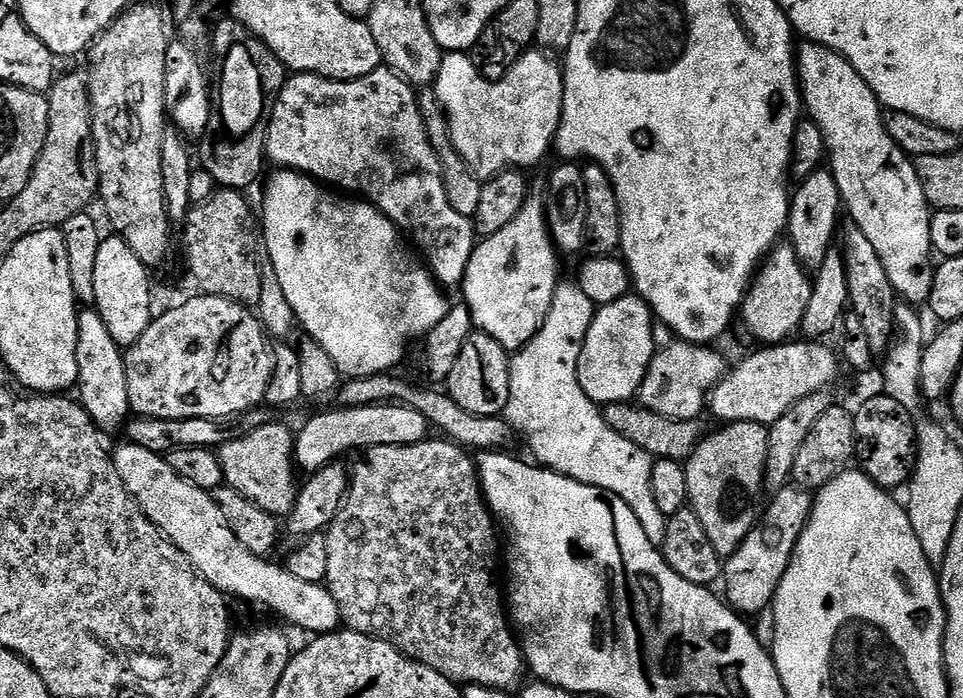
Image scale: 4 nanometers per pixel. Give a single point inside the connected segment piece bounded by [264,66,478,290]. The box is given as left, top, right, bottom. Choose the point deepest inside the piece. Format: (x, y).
(367, 134)

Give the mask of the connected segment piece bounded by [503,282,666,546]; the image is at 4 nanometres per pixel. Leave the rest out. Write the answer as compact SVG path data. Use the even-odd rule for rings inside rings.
M576 282L561 283L550 299L552 305L538 334L534 334L532 341L511 357L510 398L503 415L517 433L525 432L528 435L528 444L543 467L622 498L622 502L626 502L626 506L634 510L638 522L642 522L642 530L646 530L648 541L657 546L663 545L666 517L662 510L658 510L658 502L654 502L650 490L653 457L634 446L634 442L626 442L622 434L614 434L614 430L606 426L601 409L590 401L577 381L580 350L593 322L596 306L590 302L590 298L586 298L586 294L582 294L579 283Z

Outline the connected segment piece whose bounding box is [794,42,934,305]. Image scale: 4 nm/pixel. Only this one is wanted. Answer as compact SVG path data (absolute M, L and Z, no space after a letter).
M811 42L801 43L794 56L794 63L798 69L798 83L802 97L803 107L807 115L822 130L826 160L830 165L832 177L838 182L838 190L843 207L852 215L851 223L866 234L870 240L870 246L878 254L882 266L886 268L886 278L890 278L892 288L896 291L901 301L909 300L912 304L923 305L928 299L932 289L933 261L928 261L928 255L933 255L932 239L930 238L930 226L933 213L926 194L922 190L922 182L916 173L915 163L899 148L886 134L884 125L884 112L876 95L870 90L870 86L834 50L830 50L821 44Z

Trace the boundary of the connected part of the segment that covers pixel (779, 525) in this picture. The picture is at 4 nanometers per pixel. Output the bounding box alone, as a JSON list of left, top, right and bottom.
[722,486,814,618]

